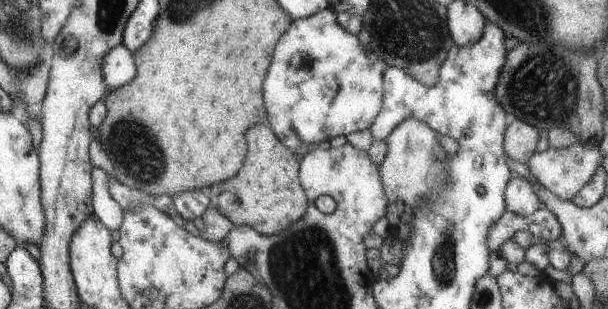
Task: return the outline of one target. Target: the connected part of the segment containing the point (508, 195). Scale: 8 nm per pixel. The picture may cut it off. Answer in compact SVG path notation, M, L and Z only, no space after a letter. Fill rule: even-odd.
M514 173L504 190L504 205L506 211L519 216L527 216L541 207L528 179Z

